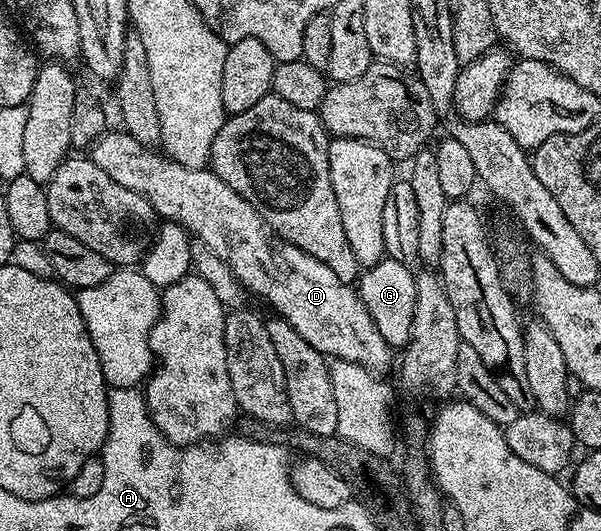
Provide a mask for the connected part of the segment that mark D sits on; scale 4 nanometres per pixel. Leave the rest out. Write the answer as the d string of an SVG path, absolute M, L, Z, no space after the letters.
M124 130L105 131L93 143L93 147L88 149L87 156L95 162L95 166L99 166L99 170L103 170L103 174L115 178L119 186L127 186L127 190L135 190L135 194L143 194L143 198L151 202L158 217L180 224L193 240L203 242L211 250L215 250L215 254L219 254L219 258L230 267L244 289L252 295L254 292L255 295L262 296L271 307L277 308L276 315L291 322L291 326L299 330L299 335L311 342L311 346L315 346L315 350L319 350L326 358L362 364L378 374L384 373L384 368L392 360L394 363L394 349L390 348L383 334L375 330L375 322L371 322L371 314L367 312L367 306L363 306L356 287L341 280L339 274L335 274L331 266L319 262L319 258L311 258L311 254L299 250L299 246L288 244L253 209L251 202L235 194L235 190L231 190L231 186L227 186L227 182L223 182L223 178L216 176L208 167L184 168Z

